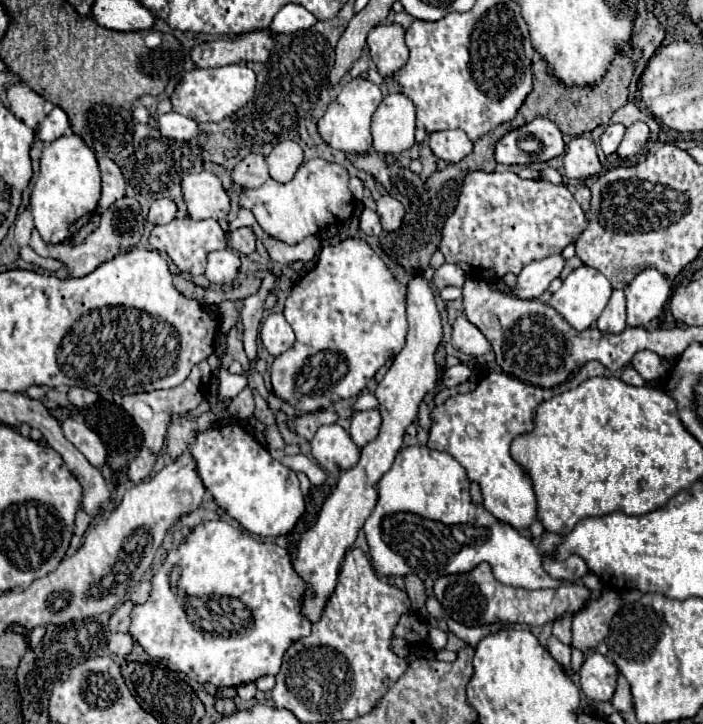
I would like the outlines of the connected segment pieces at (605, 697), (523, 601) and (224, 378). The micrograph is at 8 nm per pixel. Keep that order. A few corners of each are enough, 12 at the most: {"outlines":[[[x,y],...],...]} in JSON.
{"outlines":[[[591,653],[579,669],[579,685],[591,701],[609,701],[617,667]],[[487,563],[439,577],[445,613],[467,627],[493,621],[541,627],[577,613],[581,583],[507,587]],[[223,367],[218,379],[221,399],[233,399],[248,384],[245,376]]]}

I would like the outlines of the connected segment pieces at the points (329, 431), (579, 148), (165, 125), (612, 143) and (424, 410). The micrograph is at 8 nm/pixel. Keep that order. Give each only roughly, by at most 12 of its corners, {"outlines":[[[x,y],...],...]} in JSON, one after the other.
{"outlines":[[[337,423],[319,427],[311,453],[329,475],[351,469],[359,447]],[[587,137],[569,143],[565,177],[583,179],[601,171],[597,149]],[[173,113],[159,115],[159,133],[187,141],[197,135],[197,123]],[[607,125],[601,135],[601,149],[613,155],[623,141],[625,127]],[[427,403],[419,405],[417,425],[429,433],[431,411]]]}

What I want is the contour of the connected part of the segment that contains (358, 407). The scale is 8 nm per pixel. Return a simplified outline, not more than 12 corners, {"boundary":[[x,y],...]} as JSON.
{"boundary":[[363,391],[353,403],[353,411],[377,409],[373,393]]}

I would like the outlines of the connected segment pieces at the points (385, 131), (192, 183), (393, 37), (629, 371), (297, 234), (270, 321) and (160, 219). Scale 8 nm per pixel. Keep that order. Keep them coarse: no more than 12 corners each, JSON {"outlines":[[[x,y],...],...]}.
{"outlines":[[[389,93],[373,115],[373,151],[415,143],[415,105]],[[213,173],[187,175],[191,219],[223,219],[229,195]],[[377,25],[367,37],[383,79],[409,59],[403,27]],[[625,367],[621,373],[627,385],[645,385],[633,367]],[[311,159],[289,183],[243,189],[275,241],[301,243],[351,217],[349,175]],[[271,313],[261,325],[263,347],[281,355],[295,343],[283,313]],[[157,199],[149,207],[147,221],[165,225],[175,219],[175,203]]]}

